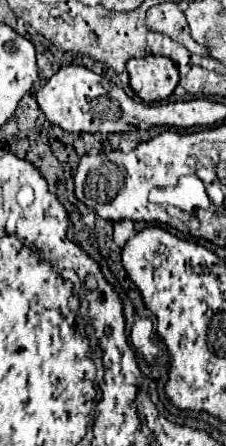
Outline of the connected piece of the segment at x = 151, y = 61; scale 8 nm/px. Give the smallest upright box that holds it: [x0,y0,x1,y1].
[126,57,178,101]

